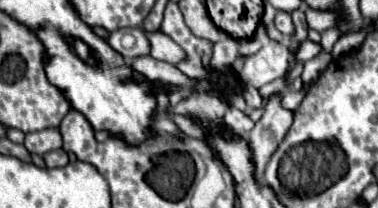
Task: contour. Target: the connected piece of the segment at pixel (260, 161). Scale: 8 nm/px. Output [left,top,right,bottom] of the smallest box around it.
[246,92,292,182]

